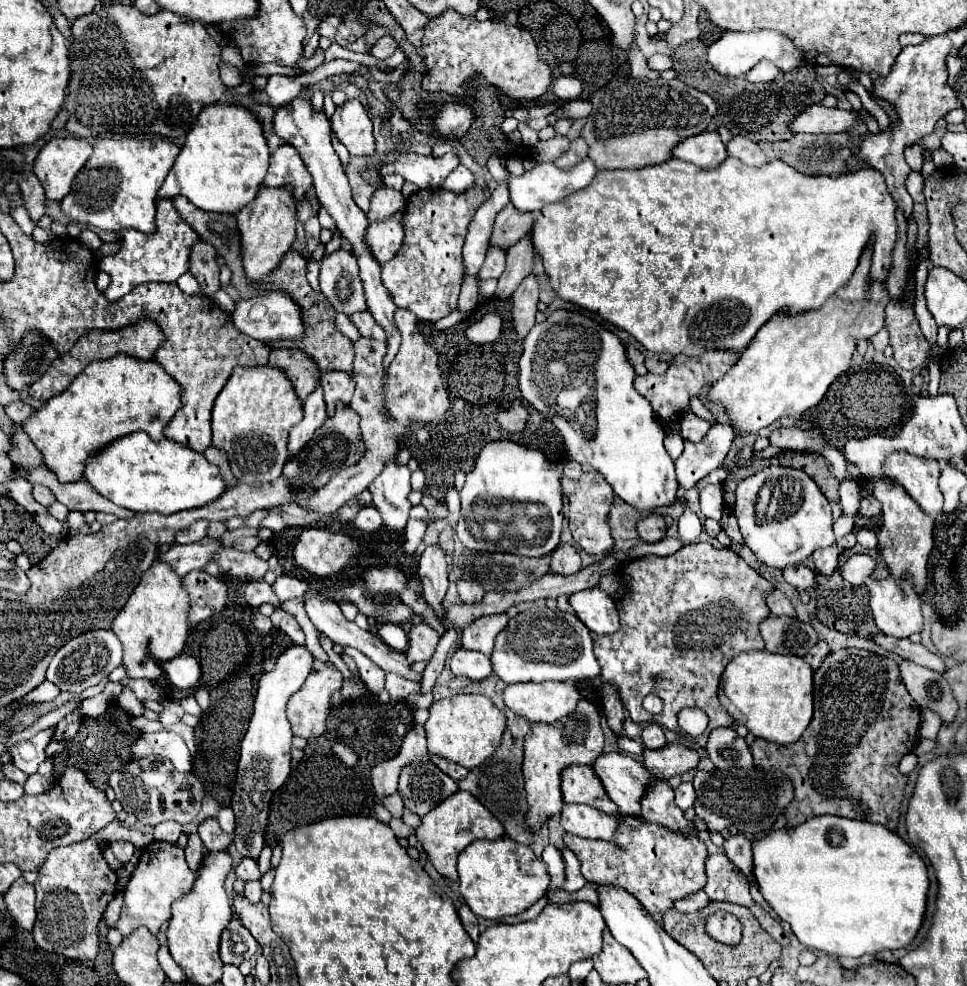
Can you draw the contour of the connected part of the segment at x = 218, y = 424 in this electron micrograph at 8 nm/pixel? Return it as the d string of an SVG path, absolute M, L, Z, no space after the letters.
M269 364L259 368L235 368L213 406L213 444L227 452L229 466L237 482L245 484L273 482L281 476L281 470L287 462L289 428L301 422L301 418L303 418L303 402L297 398L291 380L281 368Z

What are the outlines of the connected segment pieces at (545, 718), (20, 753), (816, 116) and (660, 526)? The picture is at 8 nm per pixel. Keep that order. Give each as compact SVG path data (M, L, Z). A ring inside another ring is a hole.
M519 682L505 686L503 702L531 722L551 724L577 708L579 692L567 682Z
M47 728L47 730L39 732L39 734L35 734L31 740L17 742L17 744L9 750L9 754L11 754L11 758L13 758L13 764L15 764L21 772L25 772L27 776L35 774L35 772L37 772L37 766L47 758L47 756L45 756L45 748L47 748L47 744L51 742L53 732L55 732L53 728Z
M813 104L789 124L789 130L795 134L837 134L845 132L849 126L853 126L853 122L853 112Z
M653 512L653 514L645 516L645 518L639 522L637 530L639 530L641 540L645 540L645 542L659 542L659 540L665 538L667 524L665 524L665 520L663 520L661 514Z

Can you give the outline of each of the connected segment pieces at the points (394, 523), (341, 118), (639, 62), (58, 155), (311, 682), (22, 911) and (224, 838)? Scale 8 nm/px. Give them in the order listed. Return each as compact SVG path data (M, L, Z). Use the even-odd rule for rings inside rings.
M393 456L391 460L387 460L381 474L369 484L373 506L379 510L383 524L397 534L405 534L409 510L413 508L413 504L409 502L411 494L409 478L411 478L409 466L399 464L397 456Z
M347 100L341 108L335 110L331 118L331 128L339 140L347 146L349 154L369 158L375 154L375 138L371 120L357 100Z
M635 44L635 50L629 52L629 64L631 64L631 76L639 80L655 80L660 77L659 72L647 66L645 56L641 54L639 46Z
M53 138L41 148L33 164L33 174L43 184L49 200L61 202L69 194L75 174L91 152L91 144L81 138Z
M315 662L315 670L309 674L309 678L301 686L301 690L295 692L287 702L287 718L291 722L295 736L309 740L309 738L321 736L325 732L325 722L331 712L331 694L335 690L339 690L341 684L343 684L343 676L335 666L325 664L325 662Z
M19 878L5 894L5 904L7 910L11 912L13 920L17 920L17 924L31 932L37 912L35 912L35 888L31 884L27 884L23 878Z
M205 818L199 824L199 836L207 850L225 850L231 846L231 836L221 830L215 818Z

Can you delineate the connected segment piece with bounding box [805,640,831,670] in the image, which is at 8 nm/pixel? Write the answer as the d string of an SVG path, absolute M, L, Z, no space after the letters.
M819 640L819 644L815 644L813 646L813 650L809 650L807 652L807 656L805 656L805 660L817 670L819 666L821 666L821 662L827 658L827 654L829 654L831 650L829 650L829 646L823 642L823 640Z

